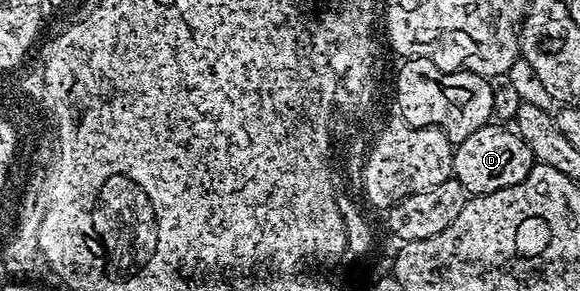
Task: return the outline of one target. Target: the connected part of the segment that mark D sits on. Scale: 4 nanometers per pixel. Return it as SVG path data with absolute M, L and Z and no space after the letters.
M490 122L475 130L475 134L467 134L467 138L456 141L452 179L460 182L469 196L482 196L523 182L534 163L533 151L517 131L512 127Z

